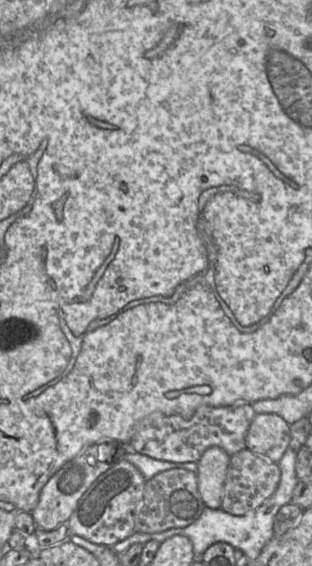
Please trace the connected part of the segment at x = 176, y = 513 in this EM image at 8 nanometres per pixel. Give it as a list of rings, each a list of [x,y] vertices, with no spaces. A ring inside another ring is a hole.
[[[180,468],[162,471],[145,483],[143,499],[135,516],[135,532],[158,533],[187,527],[200,517],[205,507],[195,472]]]

